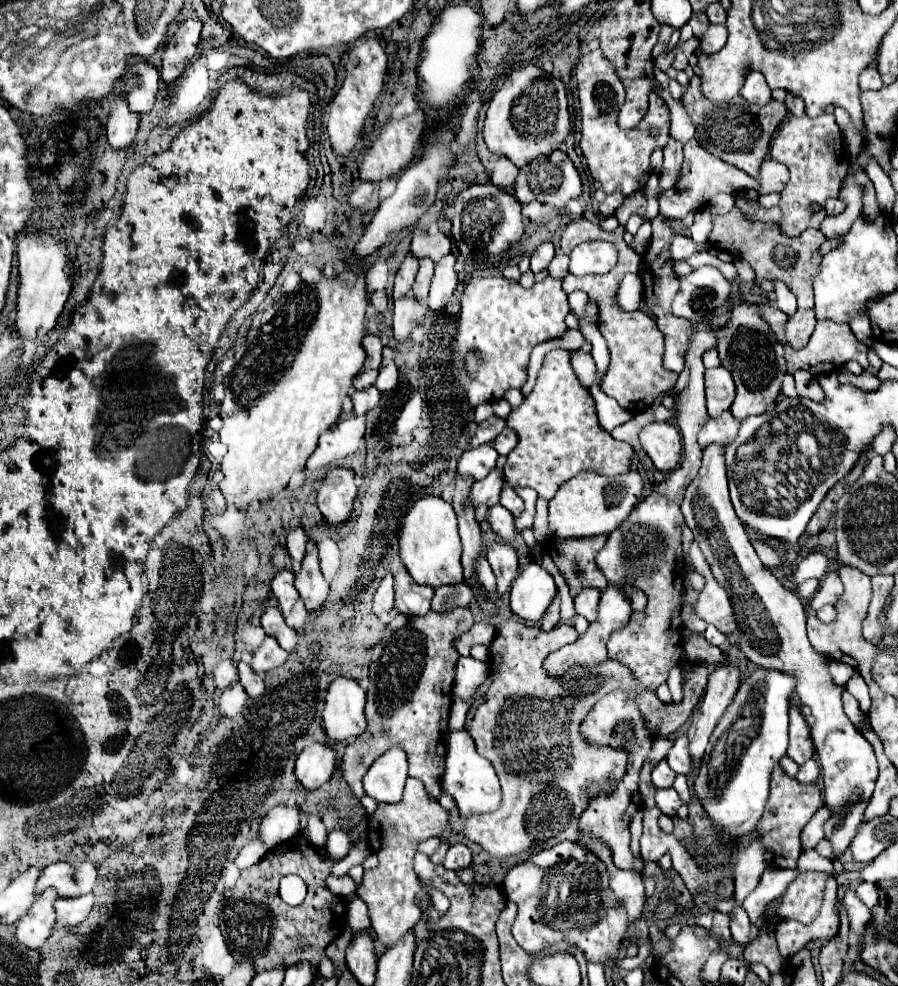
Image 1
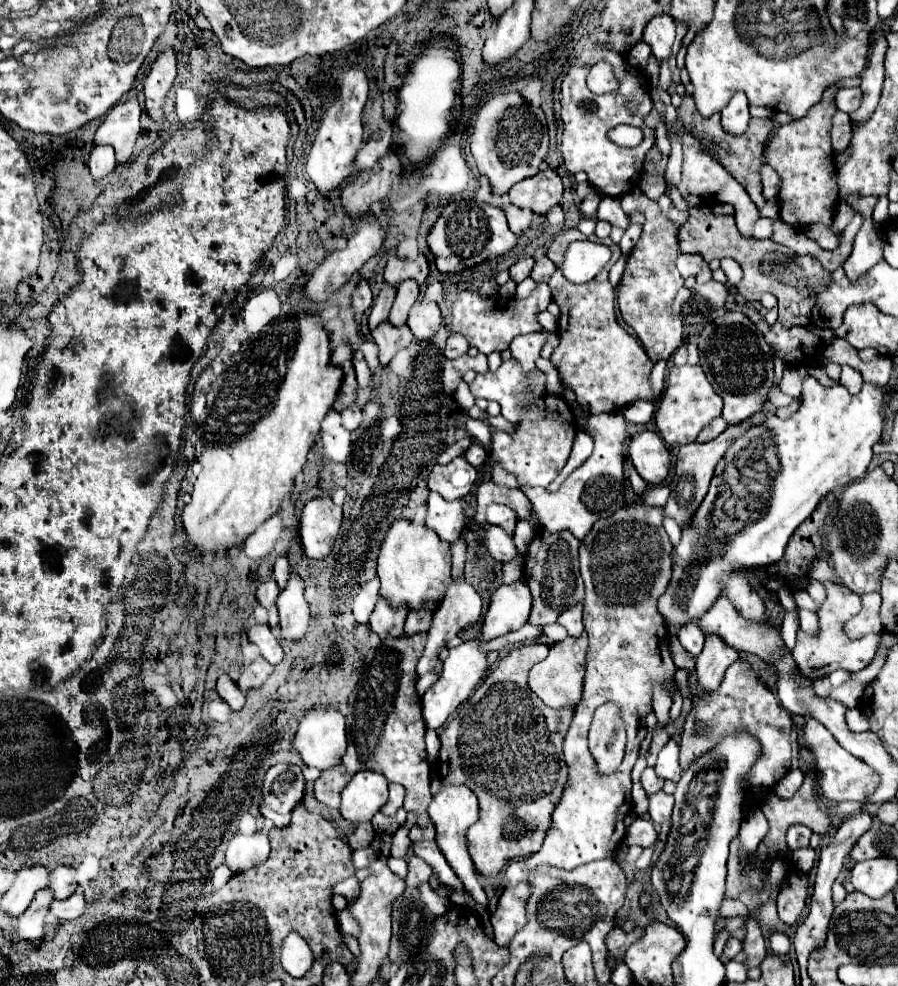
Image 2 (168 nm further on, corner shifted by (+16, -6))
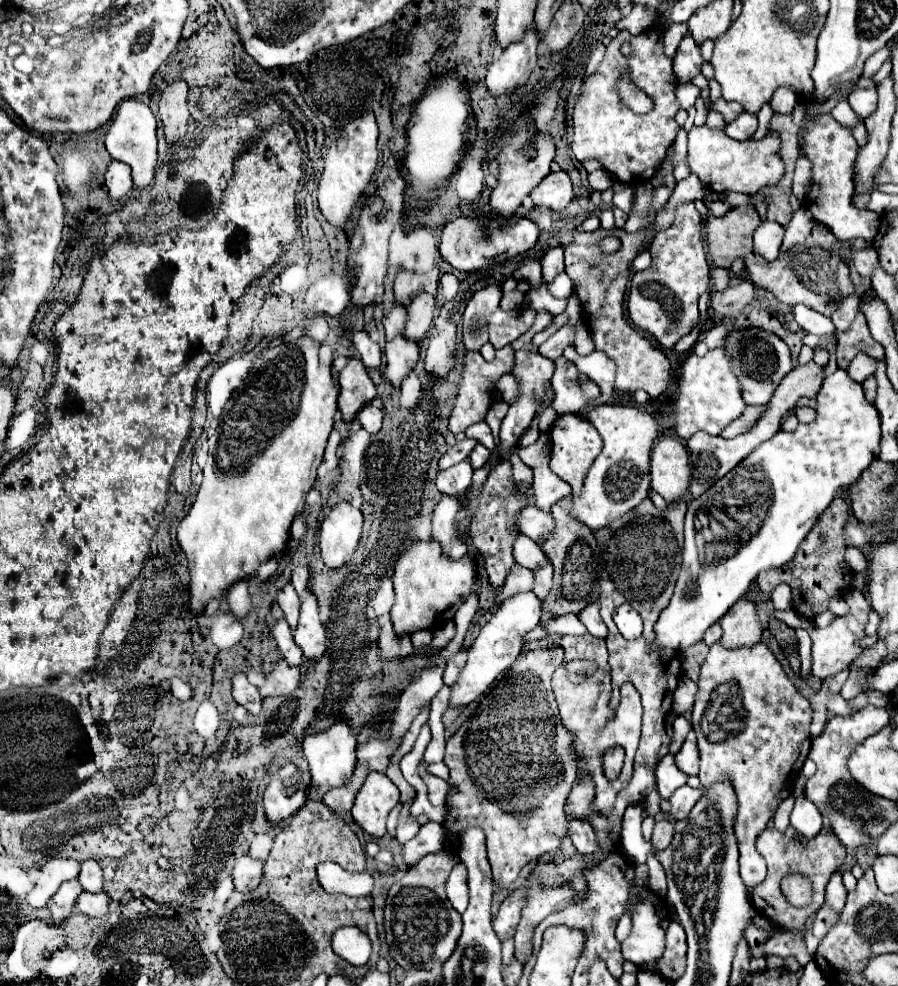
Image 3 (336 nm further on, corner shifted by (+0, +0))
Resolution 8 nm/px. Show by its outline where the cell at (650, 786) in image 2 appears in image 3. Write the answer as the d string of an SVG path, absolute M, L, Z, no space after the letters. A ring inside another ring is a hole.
M666 754L658 768L656 768L656 786L658 786L658 792L660 792L660 798L670 798L670 794L684 786L686 784L686 774L678 770L678 766L674 764L674 756L672 754Z

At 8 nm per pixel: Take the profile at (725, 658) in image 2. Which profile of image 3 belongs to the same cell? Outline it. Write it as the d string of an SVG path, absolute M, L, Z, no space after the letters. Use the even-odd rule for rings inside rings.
M740 598L722 618L720 626L724 630L722 644L724 648L752 646L762 640L762 626L756 616L756 606L748 598Z

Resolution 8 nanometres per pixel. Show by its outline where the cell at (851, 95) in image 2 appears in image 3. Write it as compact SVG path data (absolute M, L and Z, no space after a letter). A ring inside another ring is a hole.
M856 88L850 92L848 102L860 118L866 118L876 110L876 88Z

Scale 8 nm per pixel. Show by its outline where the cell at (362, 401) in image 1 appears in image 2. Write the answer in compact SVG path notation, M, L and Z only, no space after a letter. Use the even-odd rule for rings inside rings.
M352 404L352 406L346 408L346 410L342 410L340 414L342 414L342 424L344 424L344 428L350 430L350 432L354 432L354 430L362 424L362 410L360 410L356 404Z

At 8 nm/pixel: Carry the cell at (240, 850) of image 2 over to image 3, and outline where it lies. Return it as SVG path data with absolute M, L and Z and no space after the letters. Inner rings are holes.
M242 854L236 860L234 866L234 886L240 892L248 892L252 888L256 888L262 880L262 870L264 870L264 862L252 858L250 854Z

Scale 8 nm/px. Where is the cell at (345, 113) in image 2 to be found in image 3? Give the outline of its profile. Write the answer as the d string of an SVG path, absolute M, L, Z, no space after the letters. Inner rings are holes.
M366 110L358 118L344 124L338 140L328 148L324 156L324 172L318 184L318 204L330 224L344 228L358 198L370 184L372 174L376 170L376 162L378 162L376 142L378 142L378 124L376 124L374 112Z

